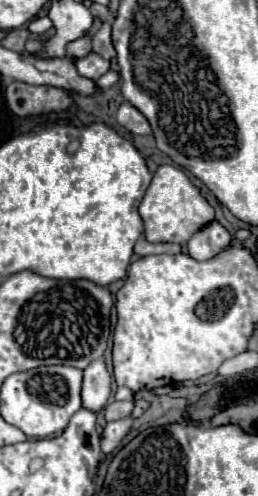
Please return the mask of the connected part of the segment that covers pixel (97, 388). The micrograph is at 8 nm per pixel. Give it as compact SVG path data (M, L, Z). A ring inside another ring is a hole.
M104 358L88 364L88 368L84 370L84 384L82 384L82 406L94 412L104 408L110 396L110 384L112 378Z

